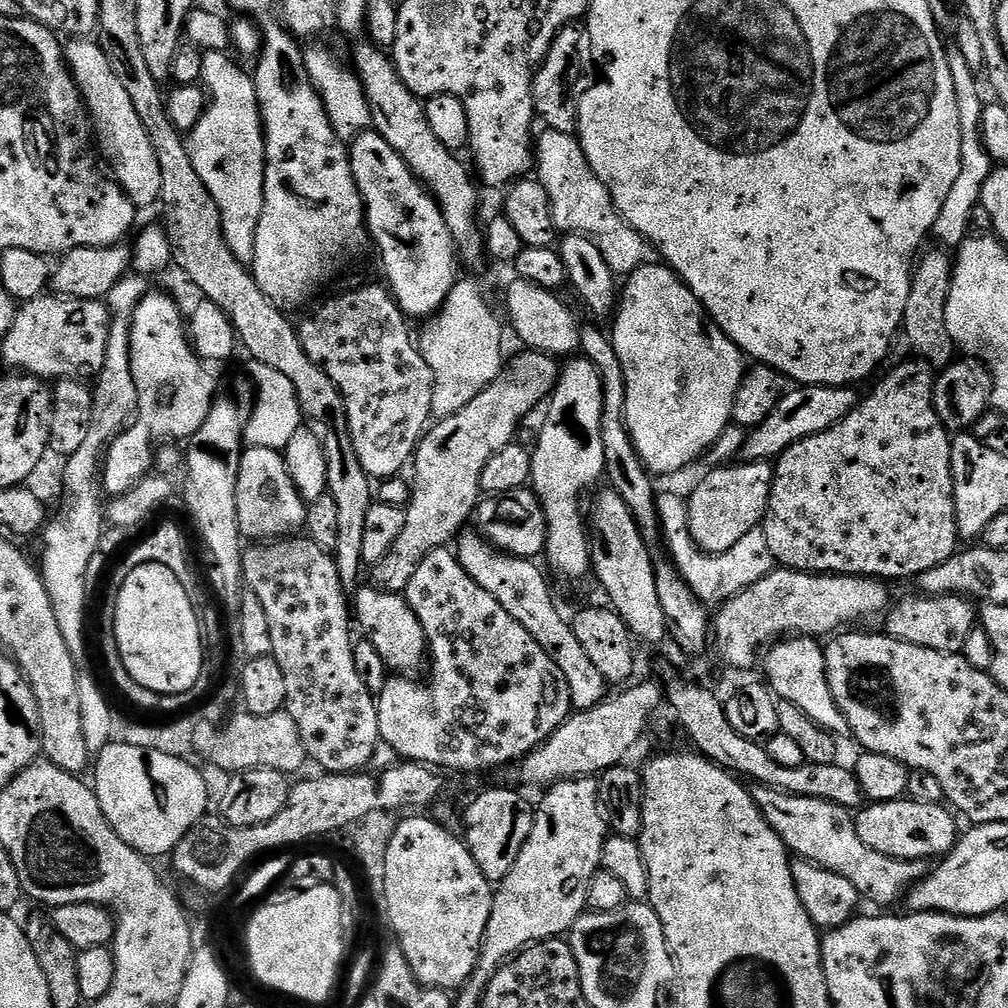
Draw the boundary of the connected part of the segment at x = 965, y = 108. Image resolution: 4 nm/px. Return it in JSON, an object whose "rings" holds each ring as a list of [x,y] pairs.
{"rings":[[[949,43],[946,51],[948,53],[948,65],[950,66],[950,78],[954,78],[954,98],[958,102],[958,110],[960,111],[962,170],[958,170],[958,179],[955,180],[950,195],[946,197],[946,202],[942,202],[942,214],[938,214],[931,235],[933,237],[937,236],[945,244],[941,244],[945,249],[953,250],[952,248],[958,247],[963,242],[964,235],[967,234],[968,227],[972,224],[972,215],[978,212],[982,186],[986,186],[986,178],[990,178],[994,161],[983,144],[980,116],[983,114],[986,100],[980,97],[980,84],[976,81],[977,73],[966,63],[966,57],[964,57],[957,44]]]}

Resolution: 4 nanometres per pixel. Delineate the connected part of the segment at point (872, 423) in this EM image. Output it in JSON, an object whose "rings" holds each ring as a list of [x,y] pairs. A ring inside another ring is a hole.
{"rings":[[[919,358],[904,360],[868,397],[861,399],[846,418],[842,418],[834,426],[814,434],[810,438],[802,438],[794,442],[782,455],[774,461],[772,489],[768,499],[768,509],[764,511],[762,527],[766,534],[766,542],[770,546],[770,554],[774,554],[777,565],[790,568],[793,572],[815,572],[817,574],[835,574],[838,576],[866,576],[893,582],[892,580],[908,580],[926,570],[934,570],[946,558],[950,558],[958,550],[956,540],[961,539],[956,525],[956,499],[954,498],[954,478],[952,477],[952,436],[935,408],[935,384],[937,373],[931,364]]]}

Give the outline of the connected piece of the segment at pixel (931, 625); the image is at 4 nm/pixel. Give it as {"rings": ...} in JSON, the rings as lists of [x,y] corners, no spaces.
{"rings":[[[915,594],[916,596],[904,596],[901,598],[900,601],[893,603],[891,607],[887,609],[886,617],[888,616],[888,621],[885,622],[883,631],[887,633],[889,636],[893,636],[895,640],[901,640],[902,642],[910,642],[914,646],[922,646],[923,648],[929,648],[930,650],[938,650],[939,652],[954,652],[957,654],[963,653],[964,643],[967,642],[968,639],[972,636],[972,627],[975,629],[978,624],[978,612],[977,609],[974,607],[965,597],[957,596],[955,594],[950,596],[925,596],[923,594]]]}

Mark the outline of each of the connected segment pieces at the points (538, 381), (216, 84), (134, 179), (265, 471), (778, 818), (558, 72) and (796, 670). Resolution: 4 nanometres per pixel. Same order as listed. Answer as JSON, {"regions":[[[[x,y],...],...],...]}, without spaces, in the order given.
{"regions":[[[[520,350],[509,364],[507,361],[501,367],[494,382],[470,398],[462,410],[437,419],[436,425],[433,423],[425,431],[414,453],[416,484],[414,480],[410,488],[404,514],[406,526],[402,526],[402,534],[398,534],[388,553],[371,565],[371,587],[403,594],[406,586],[410,586],[410,578],[414,578],[414,570],[422,566],[422,558],[439,548],[448,548],[457,539],[467,525],[464,523],[473,519],[482,499],[480,479],[486,462],[502,446],[513,443],[520,423],[551,397],[560,380],[560,370],[557,357],[547,352]]],[[[210,51],[203,53],[203,72],[200,80],[210,99],[204,114],[189,133],[188,151],[198,176],[218,202],[223,218],[224,240],[240,264],[248,268],[253,262],[257,226],[264,211],[265,140],[255,79],[249,73],[247,75],[227,53]]],[[[74,38],[65,45],[65,60],[79,87],[85,108],[88,109],[92,128],[100,149],[114,168],[117,183],[138,208],[156,204],[160,199],[162,172],[158,158],[150,145],[145,126],[135,113],[130,94],[110,67],[110,59],[103,48],[88,38]]],[[[249,447],[241,455],[236,505],[240,535],[252,542],[295,537],[299,533],[296,531],[304,528],[308,513],[306,501],[290,478],[283,455],[274,448]]],[[[756,784],[751,789],[751,794],[766,822],[770,822],[770,826],[778,834],[778,838],[782,838],[793,857],[809,860],[834,874],[842,874],[842,878],[854,882],[854,890],[858,890],[865,901],[892,904],[926,875],[925,861],[899,860],[893,856],[878,854],[878,850],[870,850],[870,846],[866,846],[862,838],[858,838],[853,813],[847,808],[829,800],[802,798],[789,792],[774,790],[765,784]]],[[[573,22],[566,25],[556,35],[546,58],[536,69],[536,77],[532,80],[532,97],[534,98],[537,117],[541,121],[544,119],[543,127],[545,129],[562,134],[573,134],[577,131],[580,105],[568,85],[583,74],[584,53],[586,56],[591,48],[592,43],[590,42],[587,23]]],[[[797,635],[795,638],[784,638],[773,643],[767,652],[763,657],[763,660],[765,659],[765,678],[763,677],[763,679],[766,681],[767,687],[780,700],[798,706],[798,710],[802,710],[802,714],[810,717],[825,732],[837,738],[847,737],[849,735],[848,723],[842,710],[836,707],[834,694],[830,690],[828,667],[824,657],[825,649],[822,647],[821,641],[816,638]]]]}

